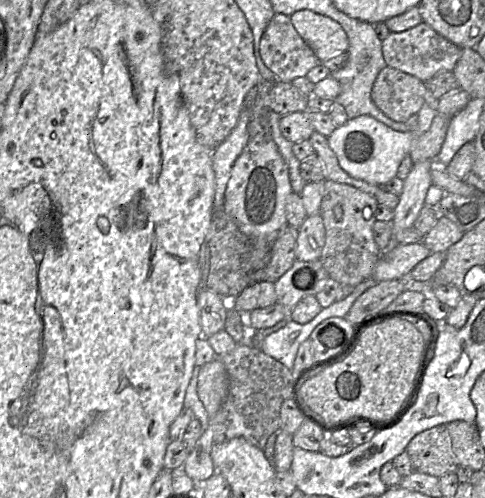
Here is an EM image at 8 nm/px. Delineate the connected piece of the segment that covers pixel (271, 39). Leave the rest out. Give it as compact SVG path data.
M275 13L266 27L259 44L259 53L265 65L277 76L278 81L292 82L321 63L311 47L295 29L290 16Z

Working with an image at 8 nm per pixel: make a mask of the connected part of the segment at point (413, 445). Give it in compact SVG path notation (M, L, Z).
M441 424L415 435L408 443L408 454L414 471L441 477L455 473L459 466L452 451L447 424Z

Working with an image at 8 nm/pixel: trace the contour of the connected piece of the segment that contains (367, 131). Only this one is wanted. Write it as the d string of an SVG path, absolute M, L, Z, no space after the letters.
M428 93L428 101L421 107L418 112L418 129L415 132L399 132L388 127L384 123L376 120L372 116L362 115L353 119L348 119L348 121L338 126L331 134L328 136L328 142L331 149L335 152L339 164L342 169L347 172L350 176L363 180L371 185L385 185L391 179L397 176L397 172L402 160L409 155L413 145L415 144L418 137L425 133L431 126L433 119L435 118L437 112L437 101L439 99L431 99Z

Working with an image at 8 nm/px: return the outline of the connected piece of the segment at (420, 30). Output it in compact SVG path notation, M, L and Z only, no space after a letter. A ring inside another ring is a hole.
M421 22L403 32L390 31L389 36L382 42L382 50L387 66L427 82L441 71L453 71L463 48L447 40L427 23Z

